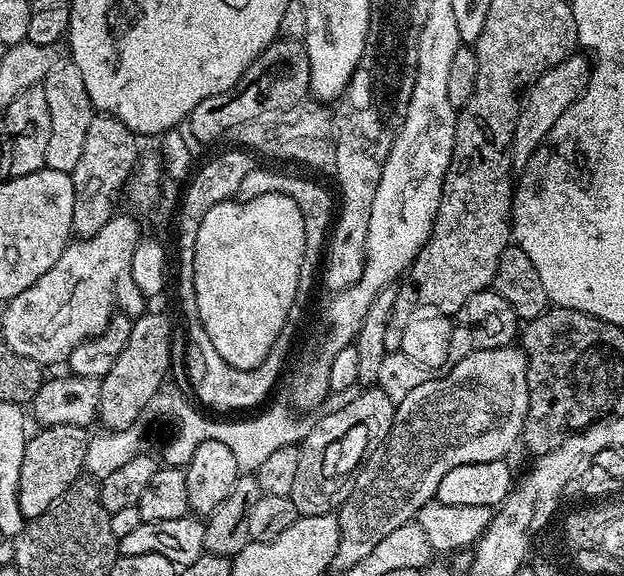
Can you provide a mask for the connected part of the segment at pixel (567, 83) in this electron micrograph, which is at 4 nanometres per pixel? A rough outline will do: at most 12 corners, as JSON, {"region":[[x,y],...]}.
{"region":[[574,53],[525,92],[510,158],[529,168],[591,68]]}

